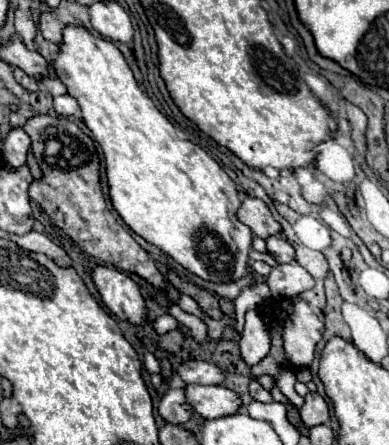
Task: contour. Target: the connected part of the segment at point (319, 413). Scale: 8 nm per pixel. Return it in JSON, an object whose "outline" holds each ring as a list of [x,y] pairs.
{"outline":[[[308,392],[306,402],[300,408],[300,416],[306,426],[318,426],[330,422],[330,408],[328,402],[318,392]]]}

